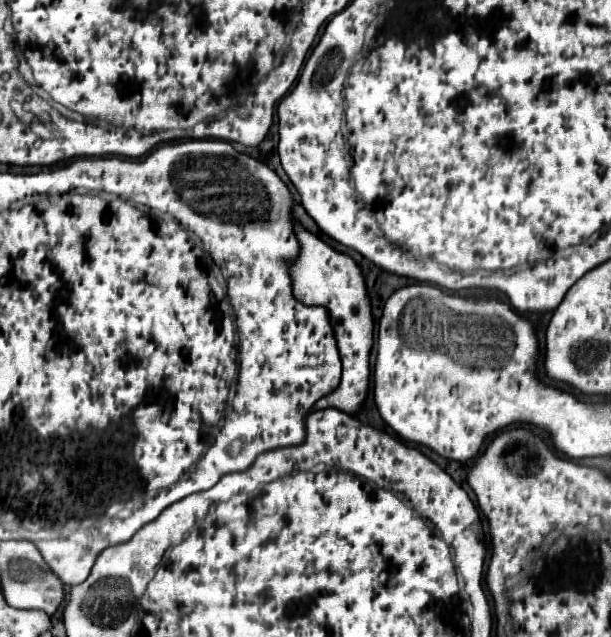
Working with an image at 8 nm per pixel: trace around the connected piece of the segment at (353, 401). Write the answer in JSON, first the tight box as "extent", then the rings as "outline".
{"extent":[294,225,372,413],"outline":[[[298,225],[298,241],[302,241],[302,257],[294,261],[294,297],[298,297],[298,301],[302,303],[326,305],[326,309],[330,309],[342,359],[342,381],[338,389],[330,393],[330,397],[322,397],[322,401],[314,405],[314,411],[338,407],[344,413],[356,413],[368,391],[368,355],[372,347],[372,309],[366,295],[362,271],[354,263],[354,259],[334,251],[324,241],[302,229],[302,225]]]}

